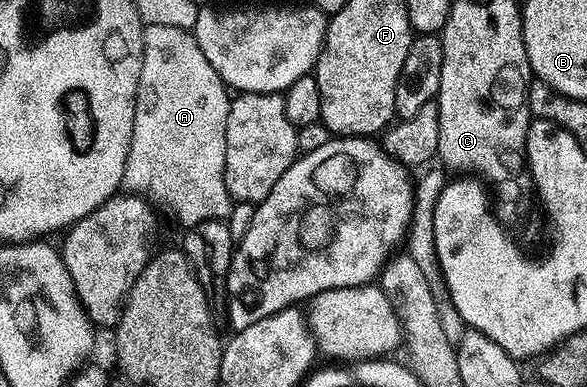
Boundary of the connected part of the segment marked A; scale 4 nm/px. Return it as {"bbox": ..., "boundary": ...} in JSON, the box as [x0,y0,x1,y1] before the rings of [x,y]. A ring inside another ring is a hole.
{"bbox":[123,24,235,229],"boundary":[[[161,24],[145,26],[134,134],[131,135],[131,153],[124,164],[123,188],[151,198],[157,206],[168,207],[186,229],[200,222],[227,220],[235,204],[225,181],[226,120],[229,119],[230,105],[228,87],[210,66],[191,30]]]}

